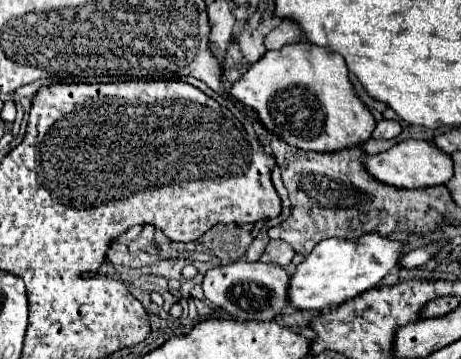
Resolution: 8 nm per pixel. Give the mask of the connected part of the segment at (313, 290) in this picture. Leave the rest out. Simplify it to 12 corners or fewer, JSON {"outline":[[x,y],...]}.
{"outline":[[378,234],[326,238],[296,266],[296,310],[340,306],[398,266]]}

